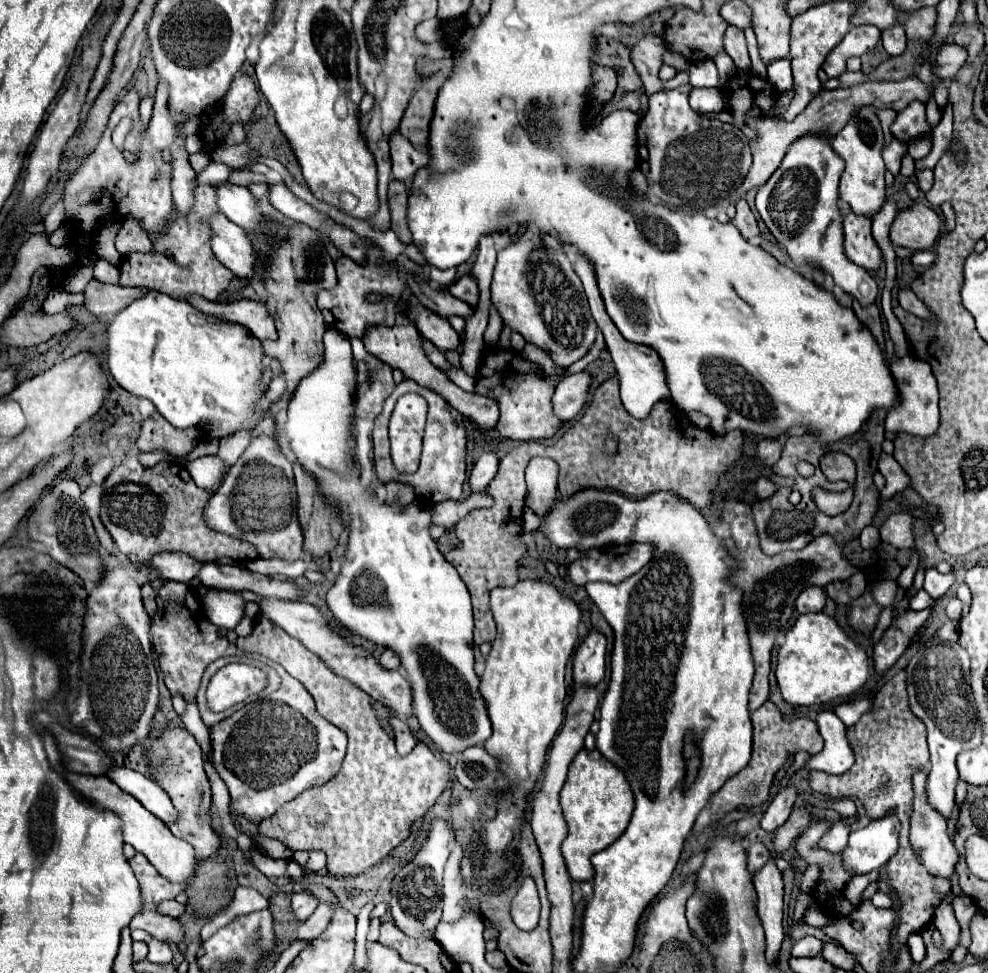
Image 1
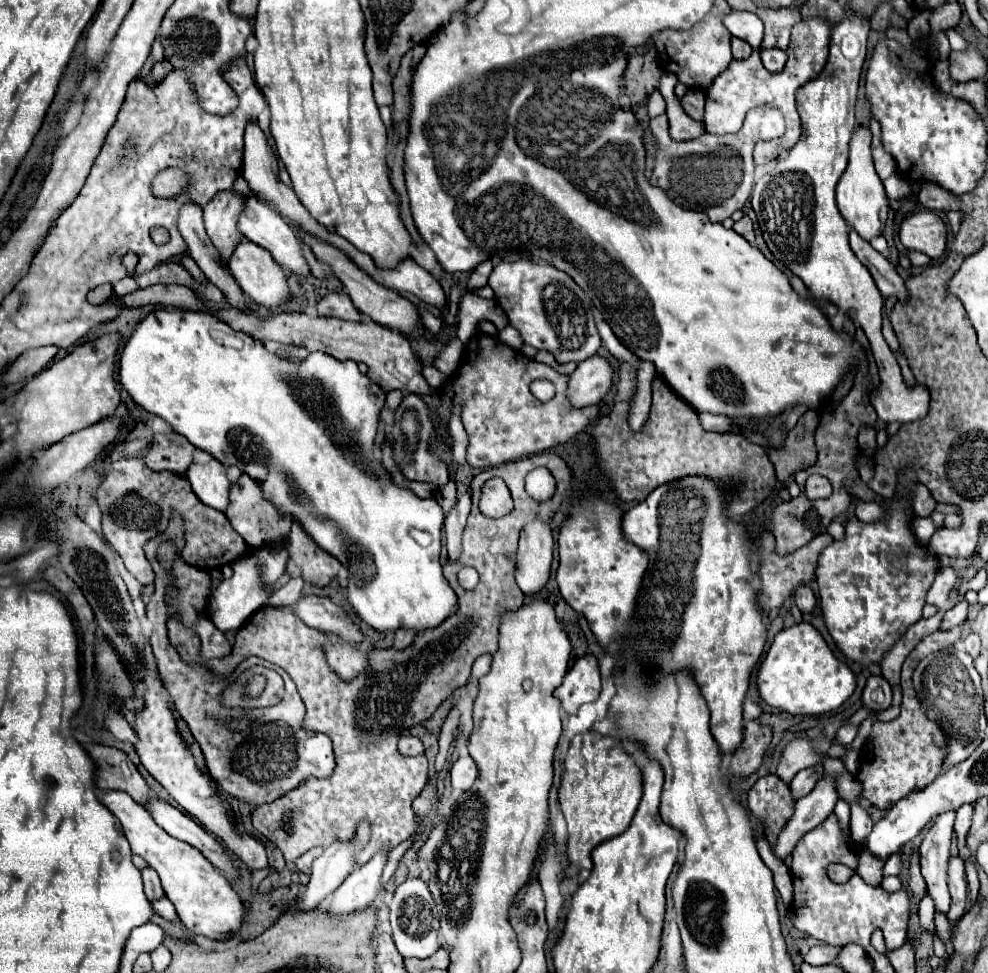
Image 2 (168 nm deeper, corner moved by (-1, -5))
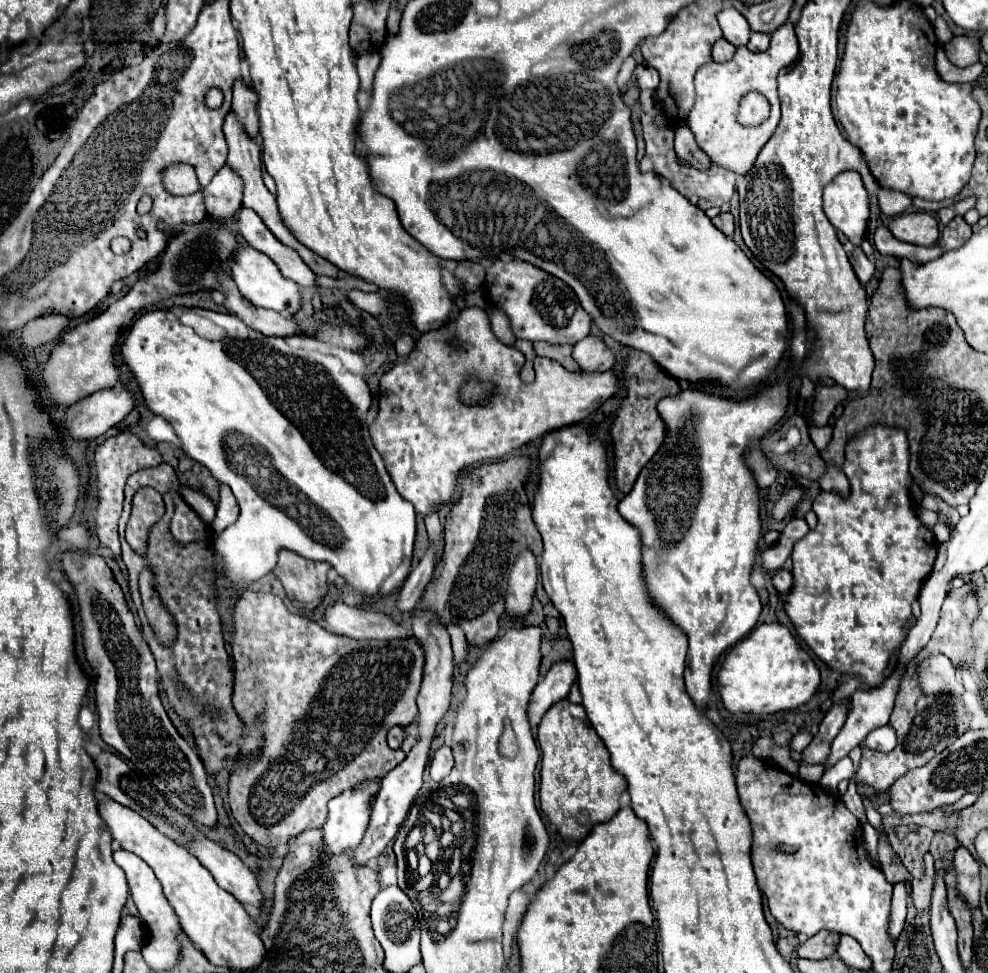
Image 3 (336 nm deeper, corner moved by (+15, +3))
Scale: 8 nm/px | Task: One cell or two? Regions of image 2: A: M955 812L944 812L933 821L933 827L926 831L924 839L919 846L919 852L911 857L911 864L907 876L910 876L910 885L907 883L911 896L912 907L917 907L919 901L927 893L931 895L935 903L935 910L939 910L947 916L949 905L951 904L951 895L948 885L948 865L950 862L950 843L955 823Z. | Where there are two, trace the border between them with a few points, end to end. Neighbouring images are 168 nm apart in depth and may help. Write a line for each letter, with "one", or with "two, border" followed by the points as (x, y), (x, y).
A: two, border (918, 853), (920, 873), (927, 891)

